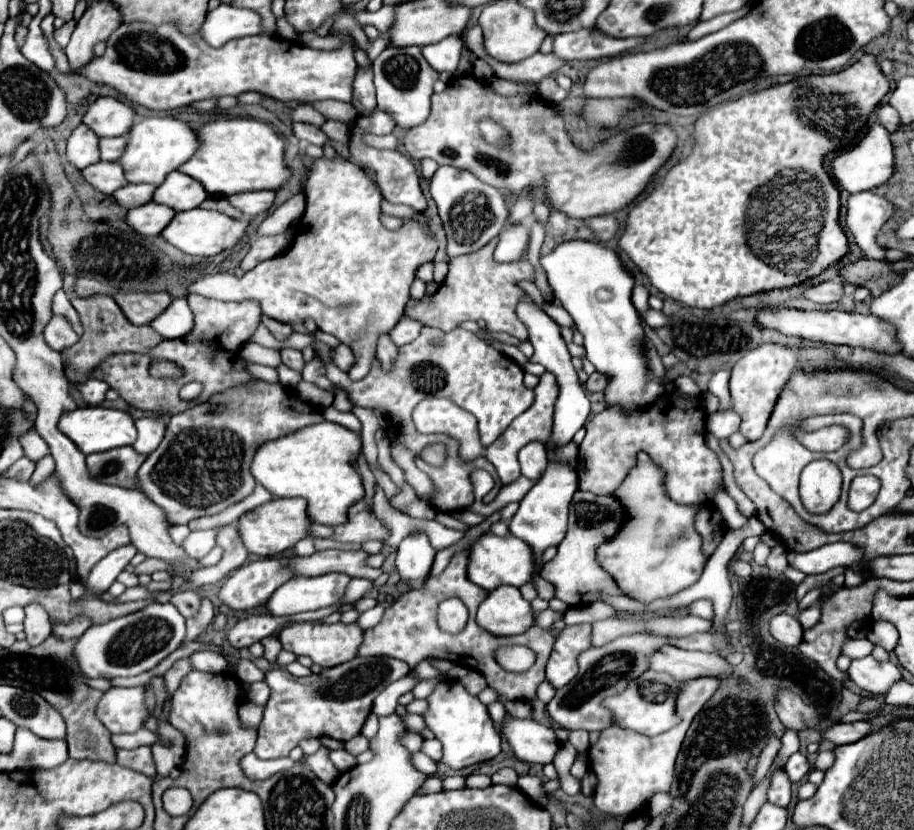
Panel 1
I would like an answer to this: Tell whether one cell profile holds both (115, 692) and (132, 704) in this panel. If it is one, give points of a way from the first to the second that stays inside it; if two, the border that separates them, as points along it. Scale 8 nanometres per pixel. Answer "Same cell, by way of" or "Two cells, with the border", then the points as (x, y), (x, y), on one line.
Same cell, by way of (122, 702)

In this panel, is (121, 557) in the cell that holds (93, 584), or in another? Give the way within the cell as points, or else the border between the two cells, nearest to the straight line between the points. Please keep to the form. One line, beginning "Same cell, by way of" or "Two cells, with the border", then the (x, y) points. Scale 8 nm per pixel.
Same cell, by way of (107, 570)

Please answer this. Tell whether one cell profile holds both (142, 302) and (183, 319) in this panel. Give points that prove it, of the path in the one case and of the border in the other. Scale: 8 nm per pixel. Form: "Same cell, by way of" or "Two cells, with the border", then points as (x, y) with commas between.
Two cells, with the border (148, 324), (150, 321), (155, 320), (157, 316), (160, 316), (160, 313), (163, 313), (165, 310), (167, 310), (168, 305), (172, 304), (173, 298)

